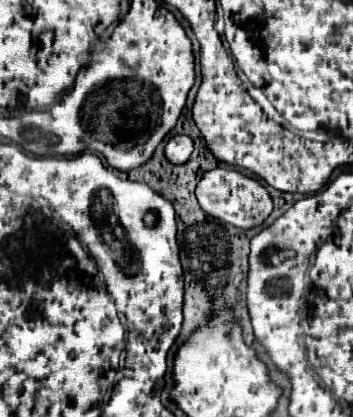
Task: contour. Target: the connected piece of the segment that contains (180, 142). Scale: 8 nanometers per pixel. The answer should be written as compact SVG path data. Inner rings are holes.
M176 135L166 143L166 159L174 165L184 165L192 155L192 139L188 135Z

